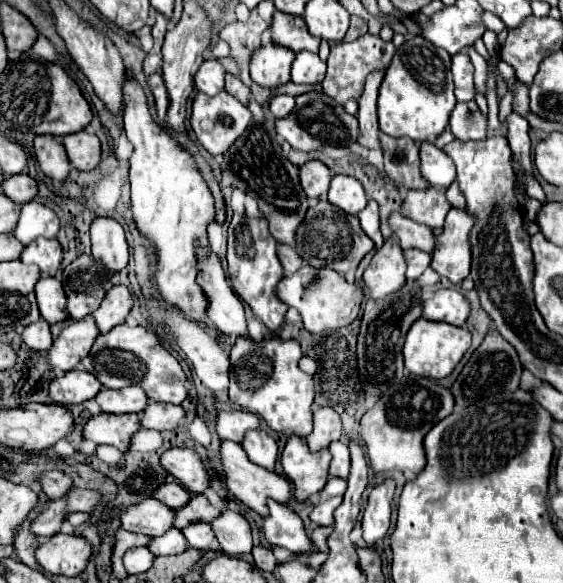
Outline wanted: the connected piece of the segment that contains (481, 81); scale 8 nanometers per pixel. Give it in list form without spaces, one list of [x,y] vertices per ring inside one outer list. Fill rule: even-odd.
[[[467,47],[465,53],[469,55],[473,67],[475,67],[475,87],[477,91],[485,93],[485,79],[487,79],[487,61],[475,51],[475,47]]]

